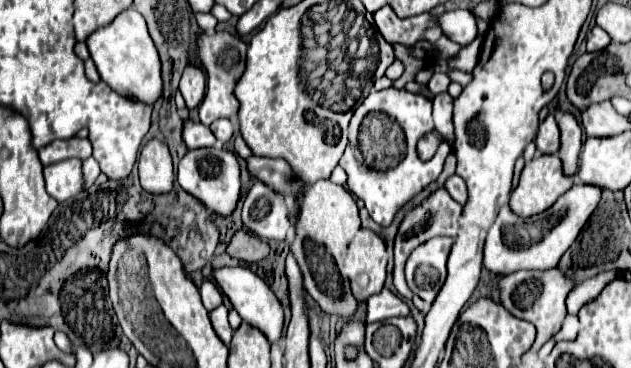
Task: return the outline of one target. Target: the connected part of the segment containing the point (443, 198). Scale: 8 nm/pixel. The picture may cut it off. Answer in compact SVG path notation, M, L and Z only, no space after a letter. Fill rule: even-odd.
M436 190L428 200L424 200L418 208L414 208L400 224L400 230L396 234L396 244L394 244L394 286L396 292L402 298L412 300L412 292L408 290L408 284L404 280L404 264L406 258L410 256L410 252L420 246L422 242L428 242L434 236L458 236L458 228L460 228L460 216L462 216L462 206L446 192L446 190Z

